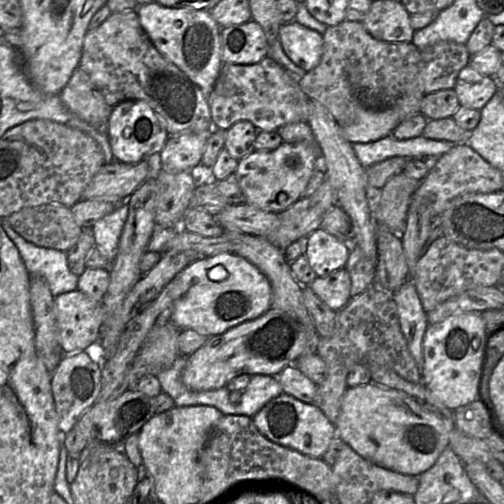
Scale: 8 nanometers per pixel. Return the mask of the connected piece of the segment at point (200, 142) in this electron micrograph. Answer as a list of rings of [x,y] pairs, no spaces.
[[[211,131],[172,135],[160,151],[160,168],[168,172],[190,171],[200,165]]]

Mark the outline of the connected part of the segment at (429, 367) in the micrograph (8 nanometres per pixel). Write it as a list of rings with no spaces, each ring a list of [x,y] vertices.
[[[464,312],[460,314],[455,314],[447,317],[446,319],[444,319],[439,323],[428,325],[425,335],[423,337],[423,343],[422,343],[423,359],[424,359],[423,368],[422,368],[422,382],[448,409],[454,411],[458,407],[465,406],[476,400],[478,380],[479,380],[482,365],[484,363],[486,344],[487,344],[489,335],[493,335],[493,330],[488,334],[485,328],[485,323],[481,317],[481,312]]]

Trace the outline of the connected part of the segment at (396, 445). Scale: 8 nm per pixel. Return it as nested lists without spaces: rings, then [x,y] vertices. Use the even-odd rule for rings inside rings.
[[[374,383],[347,388],[335,426],[337,436],[364,459],[406,475],[419,476],[430,469],[443,450],[449,446],[447,423],[442,418],[423,408],[405,392],[383,388]]]

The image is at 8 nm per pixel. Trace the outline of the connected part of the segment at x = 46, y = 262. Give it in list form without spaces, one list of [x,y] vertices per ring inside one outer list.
[[[6,219],[1,222],[31,277],[43,278],[54,297],[77,289],[79,276],[69,269],[66,252],[34,245],[13,230]]]

